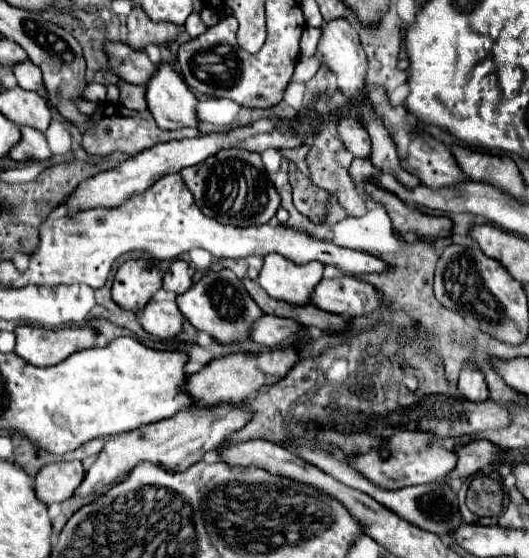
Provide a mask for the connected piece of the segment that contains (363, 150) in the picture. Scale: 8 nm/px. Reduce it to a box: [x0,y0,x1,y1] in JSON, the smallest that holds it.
[335,119,371,159]

